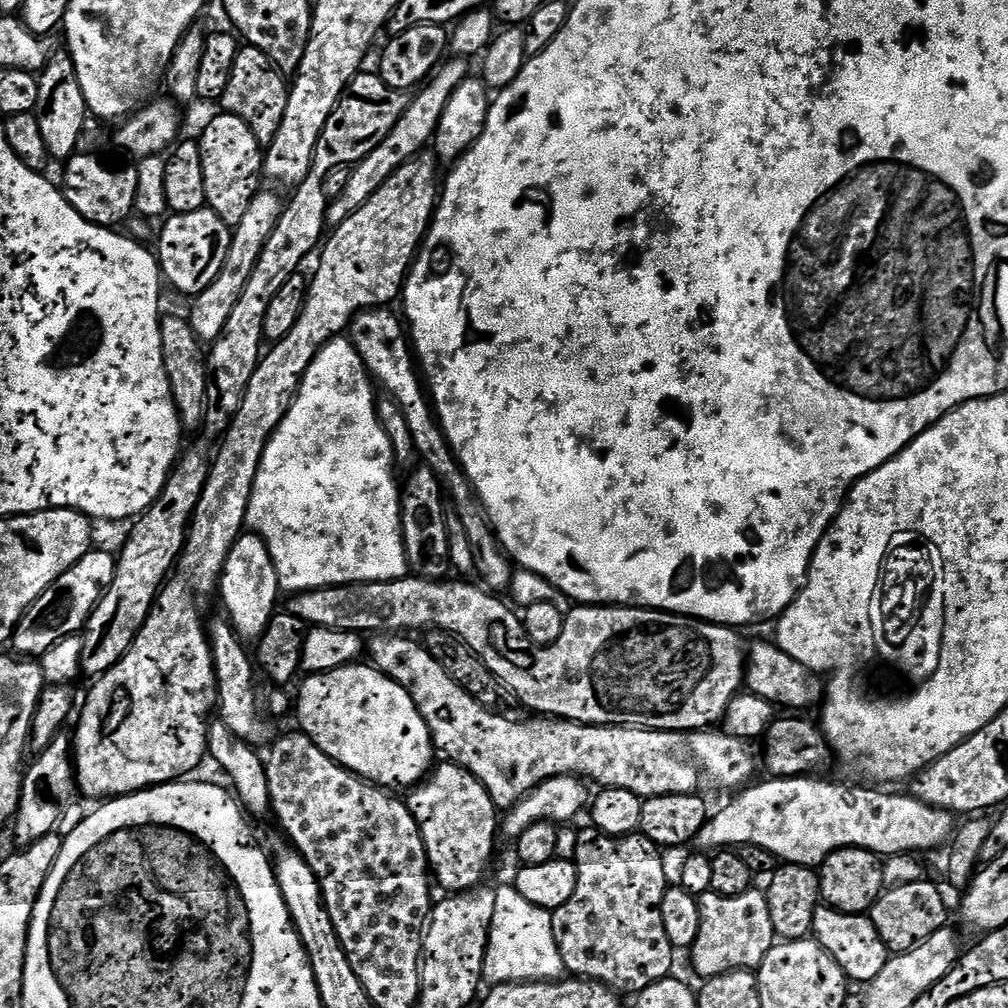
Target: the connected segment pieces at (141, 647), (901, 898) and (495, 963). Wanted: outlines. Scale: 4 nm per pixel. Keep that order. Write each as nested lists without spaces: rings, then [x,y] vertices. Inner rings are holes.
[[[428,150],[421,152],[415,160],[394,170],[394,174],[386,178],[382,190],[378,190],[378,194],[374,194],[366,206],[354,210],[346,222],[335,225],[323,241],[318,252],[320,265],[308,280],[308,293],[304,296],[298,322],[294,322],[286,338],[275,341],[261,355],[254,375],[250,378],[250,386],[246,386],[242,406],[238,406],[234,422],[219,441],[220,449],[217,452],[215,449],[206,486],[198,498],[192,523],[188,525],[184,551],[180,553],[178,571],[175,573],[176,580],[174,576],[161,588],[152,612],[140,627],[140,633],[134,638],[130,650],[109,672],[95,677],[93,684],[96,685],[89,690],[84,700],[84,709],[81,712],[79,709],[75,721],[76,736],[72,740],[74,775],[79,795],[93,796],[96,802],[105,798],[129,796],[131,792],[142,792],[146,788],[155,788],[157,784],[173,783],[177,777],[187,777],[195,773],[192,771],[206,760],[208,725],[218,704],[218,693],[212,645],[208,643],[206,620],[204,624],[200,617],[196,592],[217,591],[226,558],[246,528],[250,494],[264,448],[290,410],[296,392],[300,389],[300,380],[306,374],[310,362],[314,362],[318,350],[332,340],[343,337],[351,329],[353,320],[367,313],[364,312],[367,308],[380,308],[383,304],[392,304],[395,300],[397,303],[401,299],[404,281],[412,271],[412,262],[428,234],[428,225],[432,223],[432,213],[438,203],[436,167],[438,161],[435,155]]]
[[[912,880],[909,884],[884,890],[870,911],[870,918],[889,953],[895,954],[926,942],[930,934],[945,927],[949,923],[948,904],[944,901],[943,894],[930,881]]]
[[[498,886],[495,896],[494,915],[483,960],[483,981],[495,986],[561,979],[566,969],[554,940],[552,912],[526,901],[515,886]]]

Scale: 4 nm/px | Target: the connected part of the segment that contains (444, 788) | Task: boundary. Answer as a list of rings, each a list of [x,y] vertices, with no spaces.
[[[443,762],[444,764],[437,763],[433,767],[432,771],[428,773],[427,777],[420,781],[419,784],[415,785],[407,793],[406,803],[410,814],[420,823],[420,833],[422,834],[422,842],[426,846],[426,854],[428,855],[428,867],[430,869],[431,875],[434,877],[435,883],[445,888],[445,893],[448,894],[468,894],[471,893],[473,889],[479,888],[485,883],[486,878],[484,875],[489,875],[490,865],[494,860],[494,853],[492,851],[496,848],[496,815],[498,815],[498,809],[496,803],[490,798],[490,794],[486,790],[486,786],[482,786],[482,782],[478,782],[478,778],[474,778],[474,774],[470,774],[465,768],[460,767],[459,764],[454,764],[451,762]]]

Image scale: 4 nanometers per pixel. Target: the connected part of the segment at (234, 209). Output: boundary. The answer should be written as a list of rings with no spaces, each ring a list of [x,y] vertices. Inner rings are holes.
[[[227,114],[219,115],[214,117],[205,126],[204,133],[198,136],[200,153],[202,154],[204,199],[207,207],[211,208],[214,214],[218,214],[218,218],[222,218],[222,222],[235,226],[238,222],[242,222],[242,217],[250,207],[250,202],[256,197],[257,191],[261,187],[265,149],[258,142],[258,138],[254,138],[254,130],[250,130],[250,126],[246,126],[246,122],[242,122],[242,118]]]

